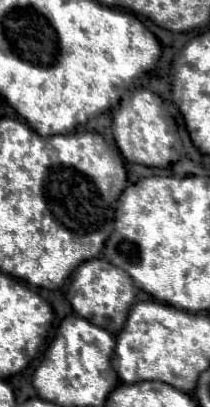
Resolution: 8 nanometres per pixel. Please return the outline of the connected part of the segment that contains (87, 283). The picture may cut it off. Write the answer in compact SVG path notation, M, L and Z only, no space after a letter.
M94 258L78 266L78 272L74 274L70 284L70 294L70 304L78 316L94 322L94 326L100 326L110 334L118 334L118 330L126 322L130 306L134 304L136 286L124 270L118 270L102 258Z

